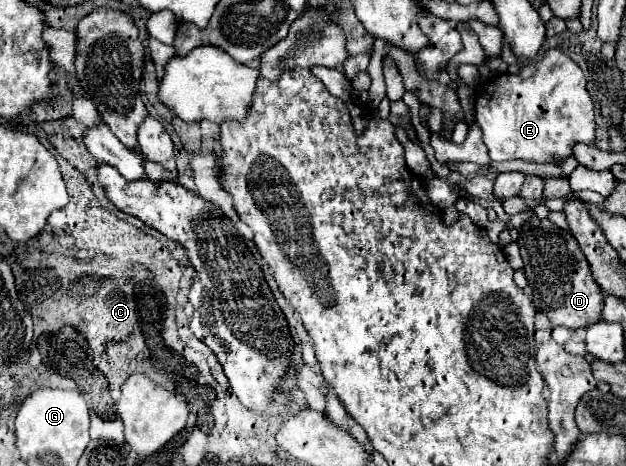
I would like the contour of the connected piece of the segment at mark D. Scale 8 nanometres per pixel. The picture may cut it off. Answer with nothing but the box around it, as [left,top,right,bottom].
[518,216,602,330]

